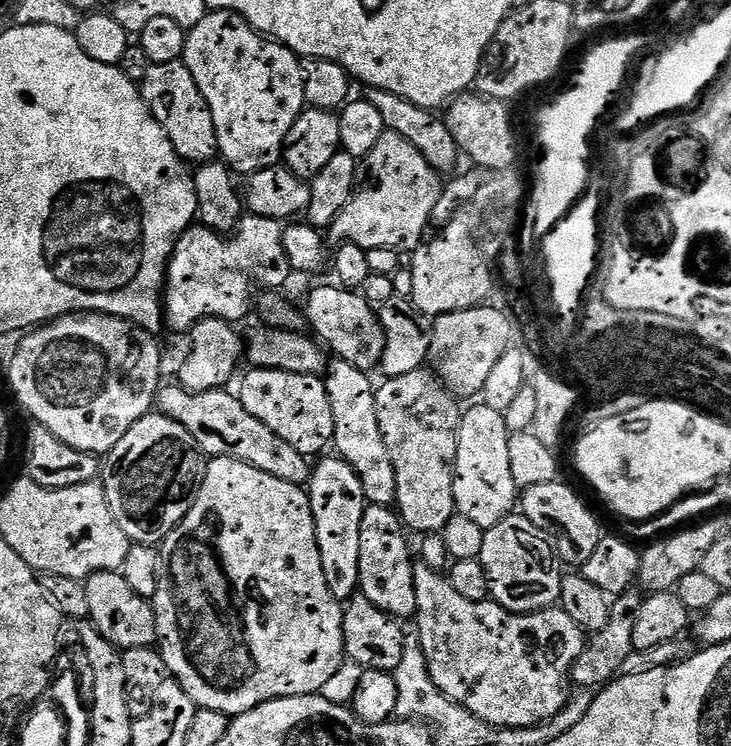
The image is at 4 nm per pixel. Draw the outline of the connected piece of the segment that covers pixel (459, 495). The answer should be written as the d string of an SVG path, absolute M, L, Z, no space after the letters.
M482 402L473 403L473 408L463 413L458 430L458 454L454 466L454 502L457 513L472 519L476 525L490 529L498 526L498 522L513 515L518 508L518 489L514 482L514 474L510 474L510 442L508 427L504 421L504 413L490 410Z

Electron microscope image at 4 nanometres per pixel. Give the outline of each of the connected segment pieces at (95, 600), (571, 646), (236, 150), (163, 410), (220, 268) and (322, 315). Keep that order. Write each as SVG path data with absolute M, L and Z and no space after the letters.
M96 572L84 581L86 594L90 597L90 614L88 620L95 626L102 638L106 638L115 648L151 648L156 639L156 609L149 601L143 600L134 590L130 590L130 582L120 572Z
M422 562L414 567L414 598L415 631L420 638L422 654L426 654L430 678L442 694L470 710L474 718L482 718L482 722L499 728L533 728L535 724L554 718L554 714L568 704L572 668L582 654L586 633L563 608L553 606L537 612L511 612L491 598L470 602L470 598L462 598L462 594L450 586L444 572L435 572Z
M209 11L198 26L187 29L183 64L194 74L206 106L214 118L214 130L218 134L219 155L233 173L251 174L281 163L286 134L304 111L304 69L301 57L284 44L255 32L237 12Z
M179 383L161 387L158 393L158 412L166 418L174 418L182 426L186 426L190 438L199 446L205 457L229 456L235 460L246 462L266 474L274 474L274 478L282 478L282 482L307 485L313 465L309 457L302 455L290 442L278 438L278 434L270 430L265 422L250 414L243 406L239 395L228 393L228 390L214 392L187 392Z
M245 214L238 227L225 238L221 233L203 226L193 226L180 236L172 258L168 262L168 271L164 281L162 293L162 320L172 332L187 334L192 328L203 320L227 320L237 322L248 316L248 311L253 311L254 296L252 300L252 283L257 280L268 290L280 290L287 282L288 276L293 275L293 270L288 265L286 250L284 249L284 228L281 221L265 216Z
M343 286L316 288L308 296L306 324L321 345L327 346L341 360L352 363L358 370L371 373L379 369L384 359L384 331L377 313L360 297L361 293Z

